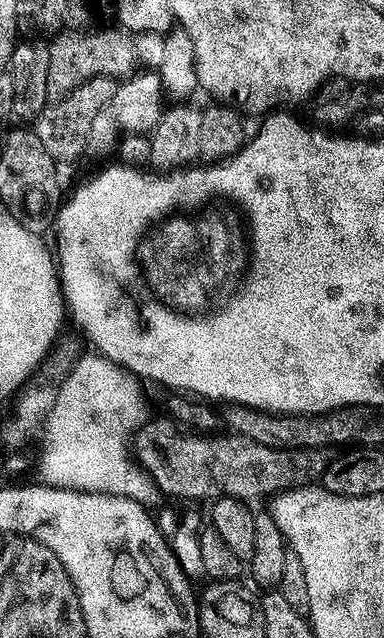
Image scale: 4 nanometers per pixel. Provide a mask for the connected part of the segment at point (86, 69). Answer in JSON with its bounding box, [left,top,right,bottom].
[48,31,136,101]

